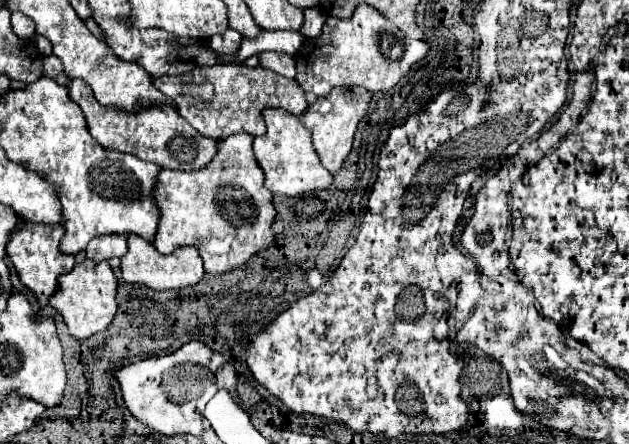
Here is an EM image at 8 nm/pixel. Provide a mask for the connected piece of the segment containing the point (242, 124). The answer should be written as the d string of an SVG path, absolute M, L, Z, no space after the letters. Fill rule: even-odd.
M216 64L216 66L198 66L194 68L192 72L186 72L186 74L180 74L180 76L160 76L160 78L152 78L154 86L164 94L168 96L170 100L174 100L178 112L204 136L212 138L212 140L222 140L222 138L228 138L230 134L236 134L236 132L248 132L252 136L262 136L264 134L264 118L262 118L262 110L264 108L284 108L288 110L290 114L296 114L300 116L302 110L306 110L308 106L308 100L304 96L304 90L298 86L296 80L290 80L290 78L284 78L272 70L266 70L262 66L256 66L256 68L250 68L250 66L244 66L244 64ZM204 82L210 82L214 86L214 98L210 102L202 102L202 100L194 100L194 96L190 94L184 94L184 84L204 84Z

